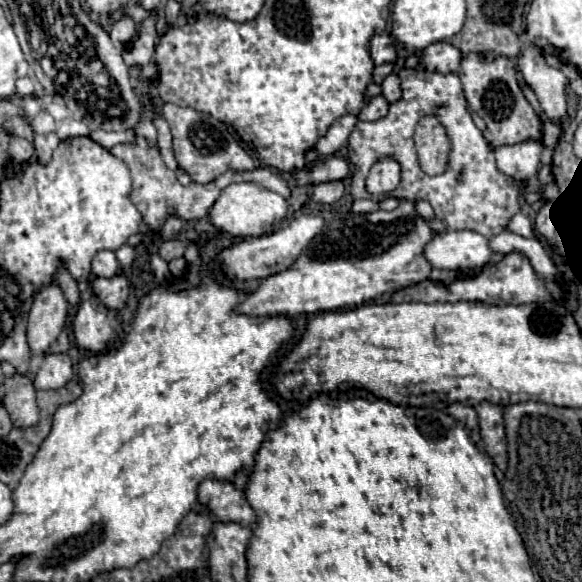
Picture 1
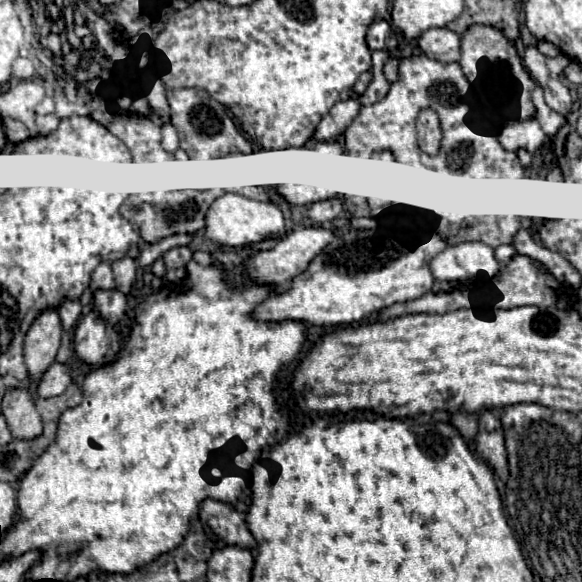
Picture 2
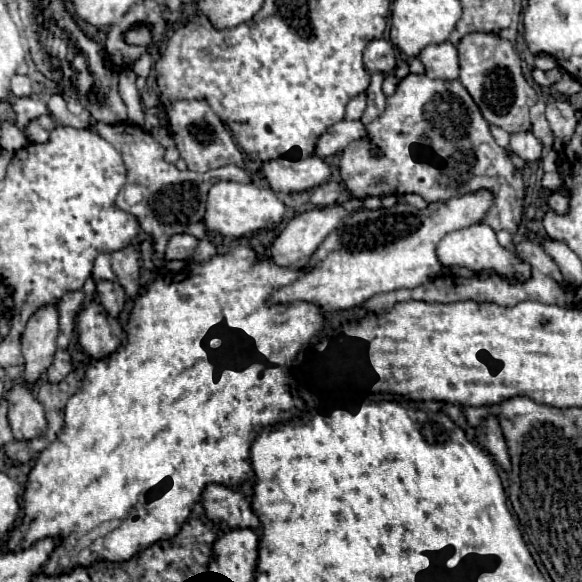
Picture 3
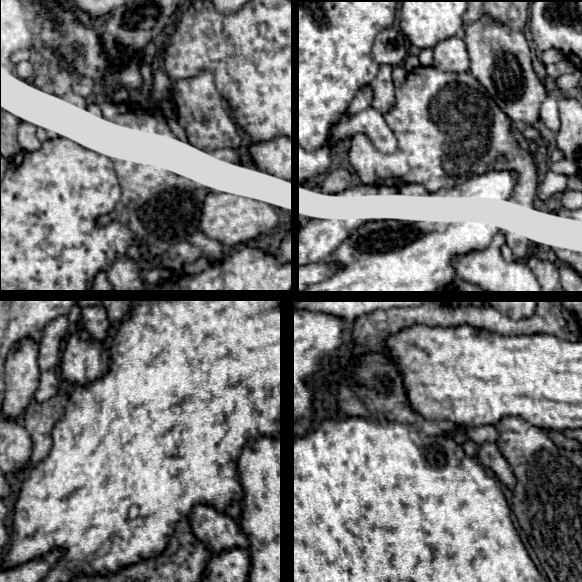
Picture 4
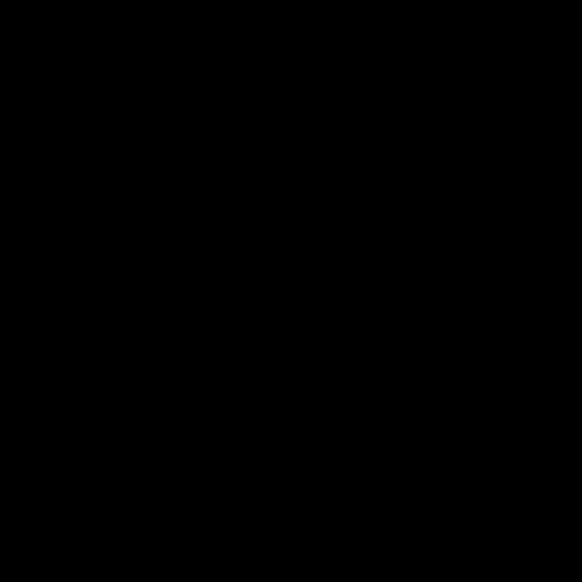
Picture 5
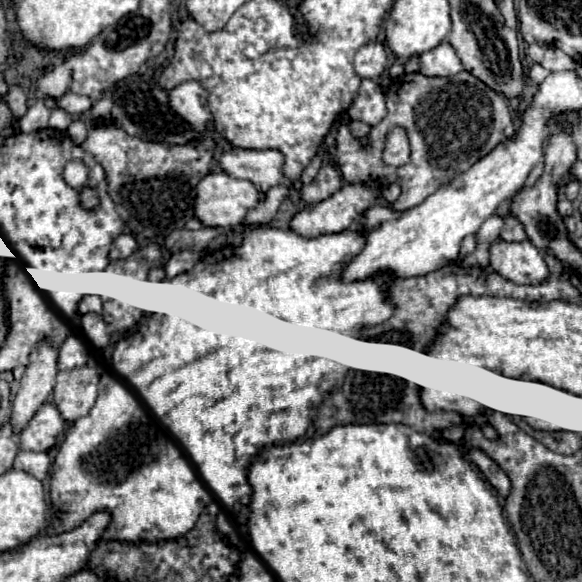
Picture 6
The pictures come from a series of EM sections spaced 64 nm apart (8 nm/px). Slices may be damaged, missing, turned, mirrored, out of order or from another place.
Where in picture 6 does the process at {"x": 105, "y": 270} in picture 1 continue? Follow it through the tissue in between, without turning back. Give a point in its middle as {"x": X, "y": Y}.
{"x": 92, "y": 303}

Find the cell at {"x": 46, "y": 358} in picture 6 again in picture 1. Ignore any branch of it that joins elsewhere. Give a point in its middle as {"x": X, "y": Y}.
{"x": 49, "y": 312}

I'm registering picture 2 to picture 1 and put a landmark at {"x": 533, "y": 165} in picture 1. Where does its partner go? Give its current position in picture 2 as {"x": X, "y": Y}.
{"x": 534, "y": 149}

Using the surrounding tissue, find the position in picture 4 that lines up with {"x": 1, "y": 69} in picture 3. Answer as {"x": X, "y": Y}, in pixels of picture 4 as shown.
{"x": 5, "y": 52}

